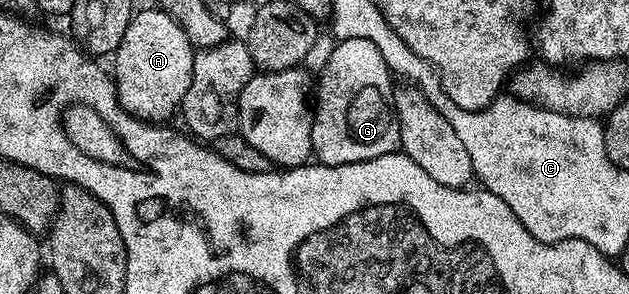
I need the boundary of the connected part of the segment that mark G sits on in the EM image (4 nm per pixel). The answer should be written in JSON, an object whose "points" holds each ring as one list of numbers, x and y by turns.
{"points":[[362,37,341,39,335,45,337,47,329,55,327,52,318,72,312,116,312,153,327,167,370,161,400,146,400,126,394,106,394,76,388,70,382,53,378,53,378,45,374,45,374,41,362,41]]}

